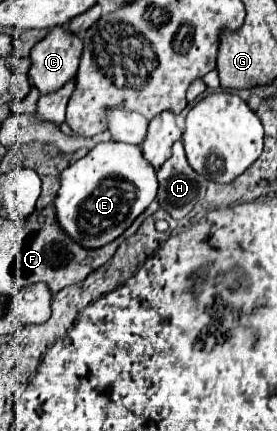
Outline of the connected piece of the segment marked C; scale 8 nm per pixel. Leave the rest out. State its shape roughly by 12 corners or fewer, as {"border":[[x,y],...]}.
{"border":[[55,27],[31,49],[29,81],[49,95],[75,79],[83,43]]}

